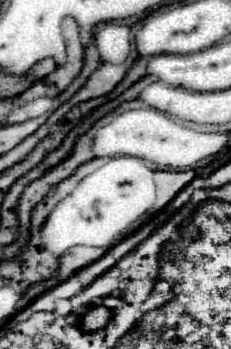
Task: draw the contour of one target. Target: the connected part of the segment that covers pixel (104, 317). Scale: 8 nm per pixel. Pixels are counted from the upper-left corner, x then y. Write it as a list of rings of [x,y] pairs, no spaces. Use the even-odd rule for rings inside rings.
[[[103,305],[92,306],[87,315],[81,319],[83,331],[95,331],[95,329],[105,329],[111,321],[111,311]]]

